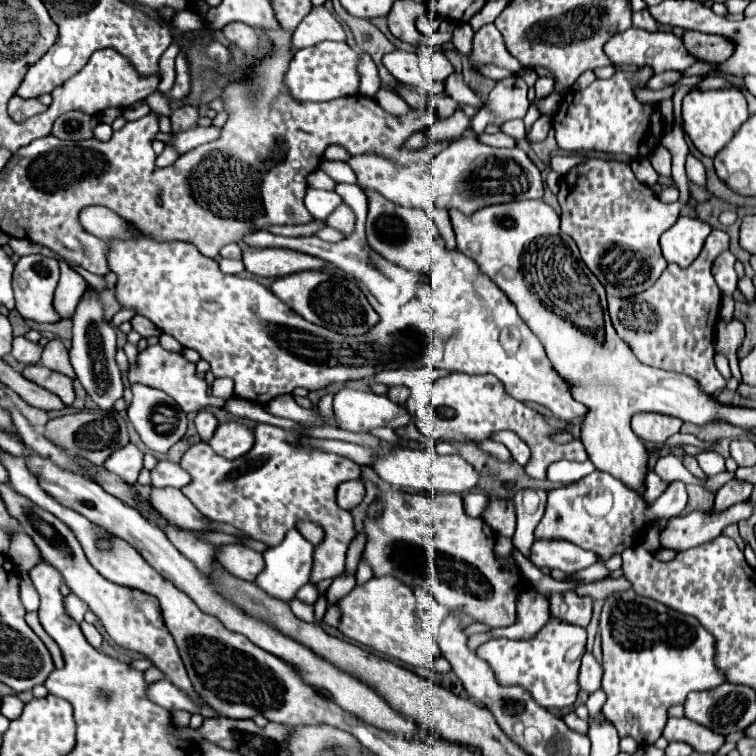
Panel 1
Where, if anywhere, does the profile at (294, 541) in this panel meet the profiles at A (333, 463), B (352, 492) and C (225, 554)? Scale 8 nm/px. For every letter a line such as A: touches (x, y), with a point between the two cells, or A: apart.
A: touches (312, 564)
B: apart
C: touches (261, 567)

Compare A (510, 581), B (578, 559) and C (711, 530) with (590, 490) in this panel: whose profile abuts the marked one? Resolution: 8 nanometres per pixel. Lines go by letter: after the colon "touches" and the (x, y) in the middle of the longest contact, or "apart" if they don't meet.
A: apart
B: touches (572, 543)
C: touches (674, 515)

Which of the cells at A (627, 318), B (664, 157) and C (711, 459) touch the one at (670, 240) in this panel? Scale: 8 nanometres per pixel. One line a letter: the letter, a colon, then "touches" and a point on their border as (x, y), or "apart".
A: touches (696, 256)
B: apart
C: apart

